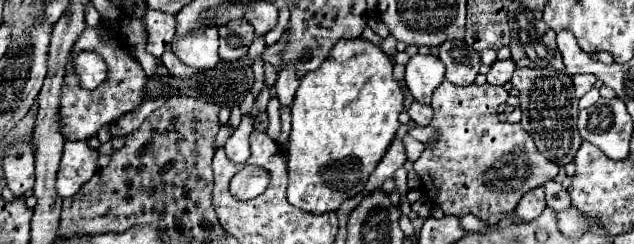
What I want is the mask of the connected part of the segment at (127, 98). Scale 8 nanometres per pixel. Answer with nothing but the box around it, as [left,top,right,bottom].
[58,25,146,139]

